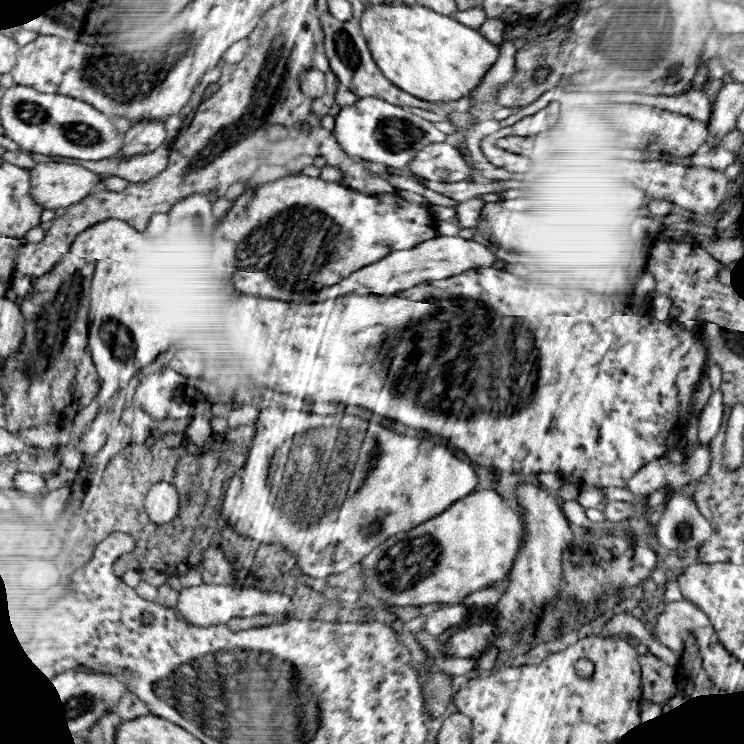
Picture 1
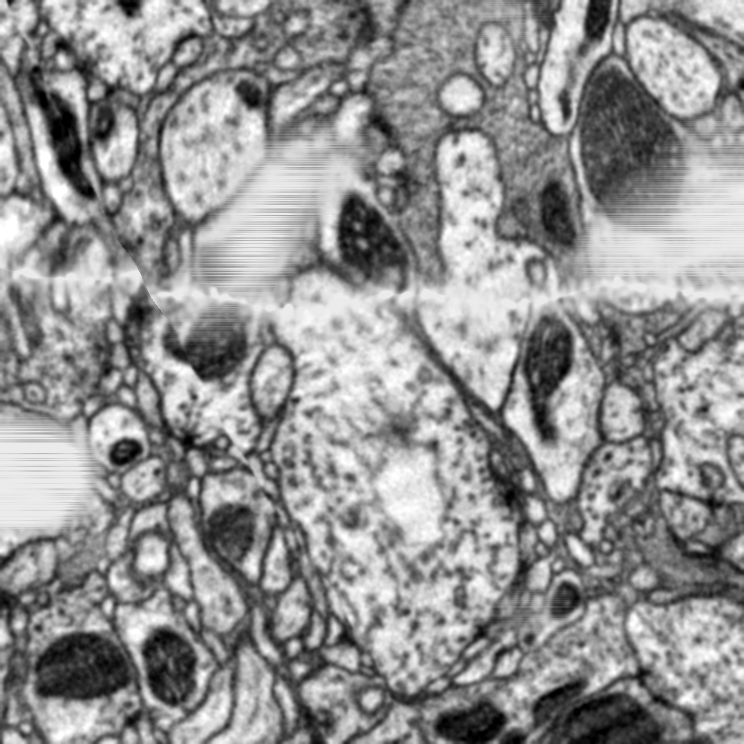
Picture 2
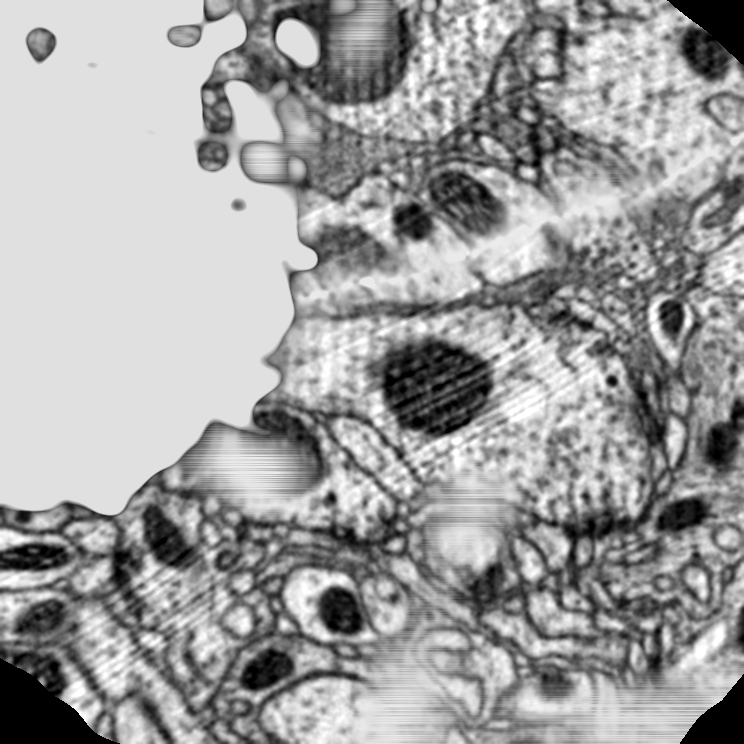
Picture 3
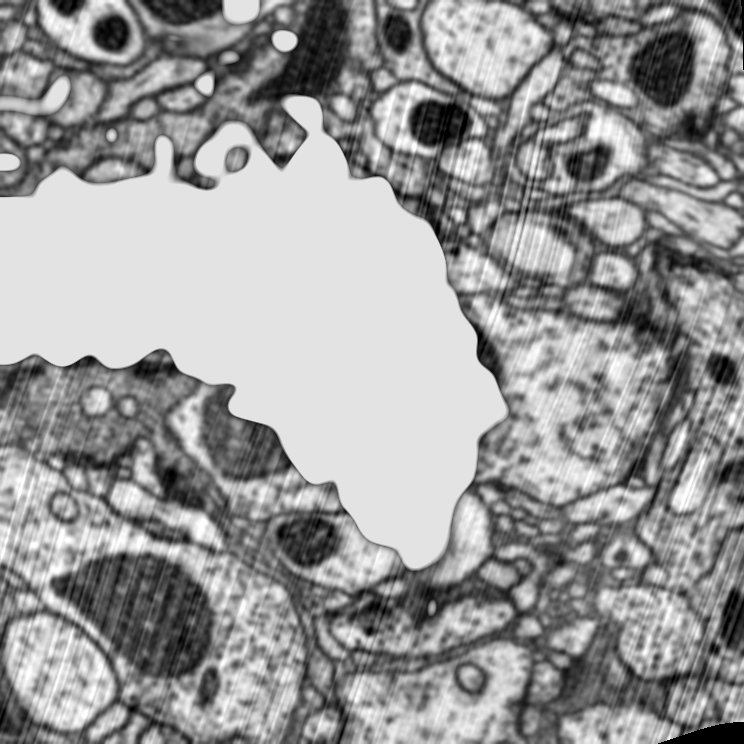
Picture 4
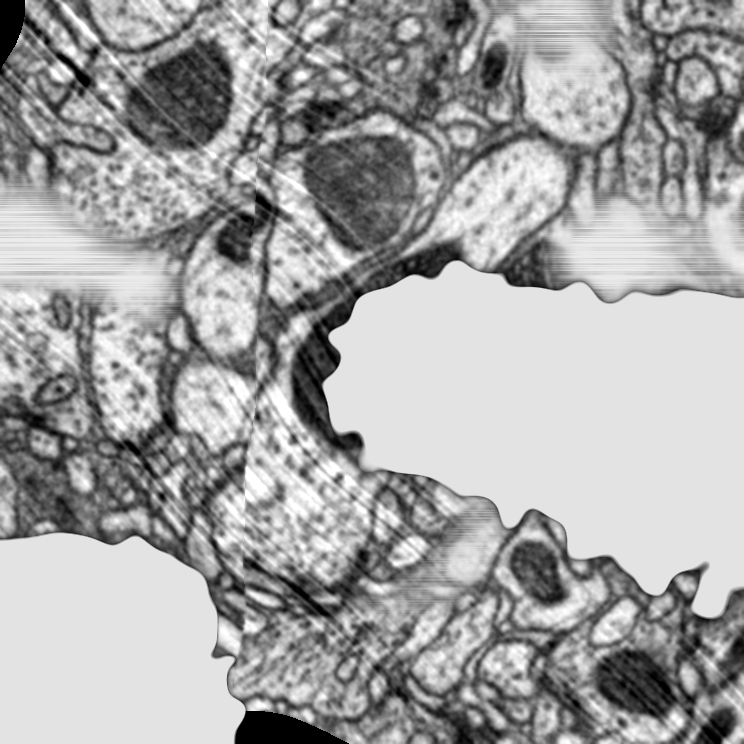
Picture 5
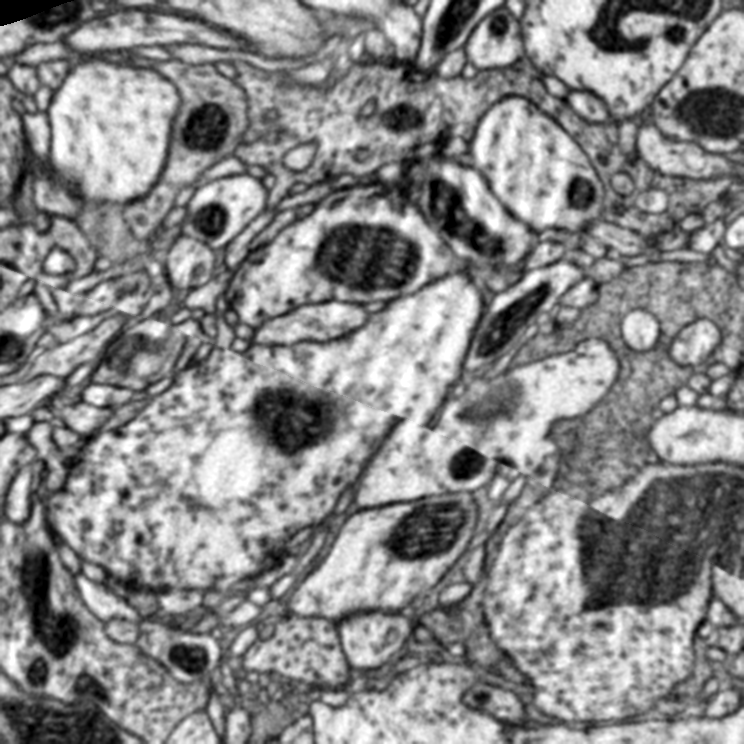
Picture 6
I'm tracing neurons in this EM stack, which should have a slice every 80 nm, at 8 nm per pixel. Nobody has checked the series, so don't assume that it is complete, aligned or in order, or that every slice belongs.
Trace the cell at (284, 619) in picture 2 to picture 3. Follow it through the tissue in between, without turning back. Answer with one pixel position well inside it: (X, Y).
(555, 544)

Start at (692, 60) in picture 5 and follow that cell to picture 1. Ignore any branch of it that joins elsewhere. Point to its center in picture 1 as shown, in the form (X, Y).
(58, 184)

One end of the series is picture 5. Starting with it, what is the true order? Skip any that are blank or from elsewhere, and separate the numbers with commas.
5, 4, 1, 3, 6, 2

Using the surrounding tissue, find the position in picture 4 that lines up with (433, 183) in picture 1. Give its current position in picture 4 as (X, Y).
(457, 182)

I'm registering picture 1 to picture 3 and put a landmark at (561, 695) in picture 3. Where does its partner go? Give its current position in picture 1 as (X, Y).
(660, 128)

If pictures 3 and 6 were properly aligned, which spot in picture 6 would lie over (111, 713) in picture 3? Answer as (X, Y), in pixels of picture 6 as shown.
(293, 1)

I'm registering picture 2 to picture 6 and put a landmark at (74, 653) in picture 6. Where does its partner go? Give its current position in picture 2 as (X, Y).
(510, 707)

